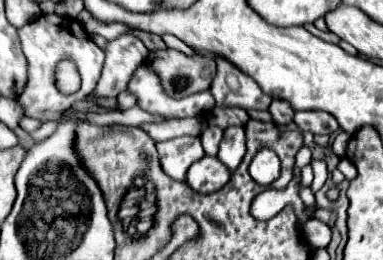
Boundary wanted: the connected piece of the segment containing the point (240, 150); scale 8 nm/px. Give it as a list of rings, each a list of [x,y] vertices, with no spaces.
[[[230,126],[224,132],[224,140],[218,150],[218,160],[228,166],[228,170],[236,170],[246,154],[246,138],[242,126]]]

